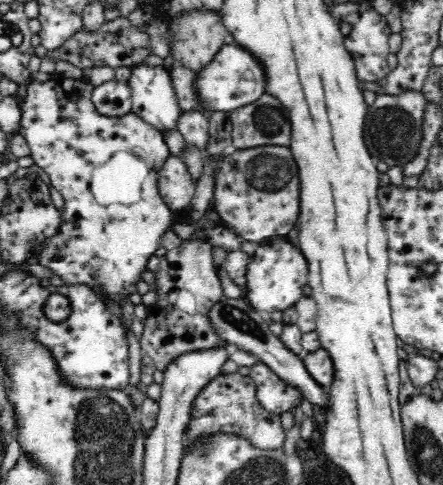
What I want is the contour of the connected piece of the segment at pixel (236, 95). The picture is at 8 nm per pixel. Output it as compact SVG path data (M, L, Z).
M223 45L214 58L205 64L196 75L196 95L202 109L208 112L232 112L256 103L266 92L266 73L259 60L241 46Z

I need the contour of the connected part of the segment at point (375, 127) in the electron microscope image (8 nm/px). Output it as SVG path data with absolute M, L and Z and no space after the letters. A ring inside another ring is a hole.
M423 90L409 91L400 95L374 95L370 97L364 137L368 151L374 160L391 166L403 167L416 156L422 140L421 126L424 122L424 108L427 104Z

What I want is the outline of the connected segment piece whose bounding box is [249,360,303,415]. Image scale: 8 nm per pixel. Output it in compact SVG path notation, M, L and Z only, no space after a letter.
M259 360L249 369L250 378L256 385L257 399L266 410L281 415L282 412L293 412L300 406L300 400L303 397L300 389L285 383L267 364Z

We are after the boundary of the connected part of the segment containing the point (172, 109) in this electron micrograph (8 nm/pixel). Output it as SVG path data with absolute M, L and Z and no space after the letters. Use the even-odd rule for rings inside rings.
M137 63L131 66L131 70L127 84L131 89L132 113L158 129L163 135L169 130L176 129L178 118L182 116L183 111L173 88L169 68L165 65L149 66L145 63Z

